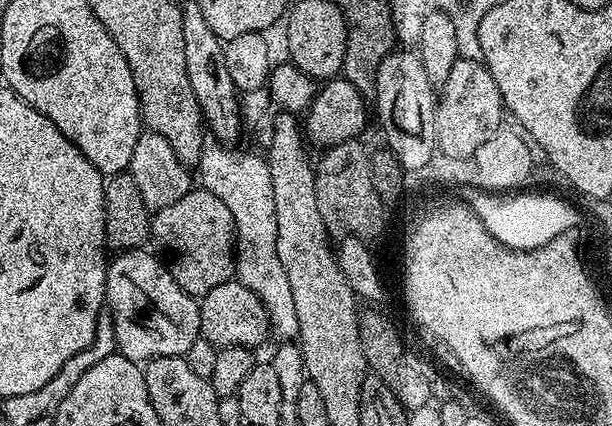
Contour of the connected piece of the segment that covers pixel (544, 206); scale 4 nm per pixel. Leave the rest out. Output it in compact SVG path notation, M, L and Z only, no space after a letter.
M470 184L464 185L460 199L466 207L472 209L475 215L487 227L489 233L503 246L515 250L531 250L551 242L565 230L575 227L579 223L579 214L565 200L557 196L547 198L537 192L529 192L526 196L521 194L498 194Z

